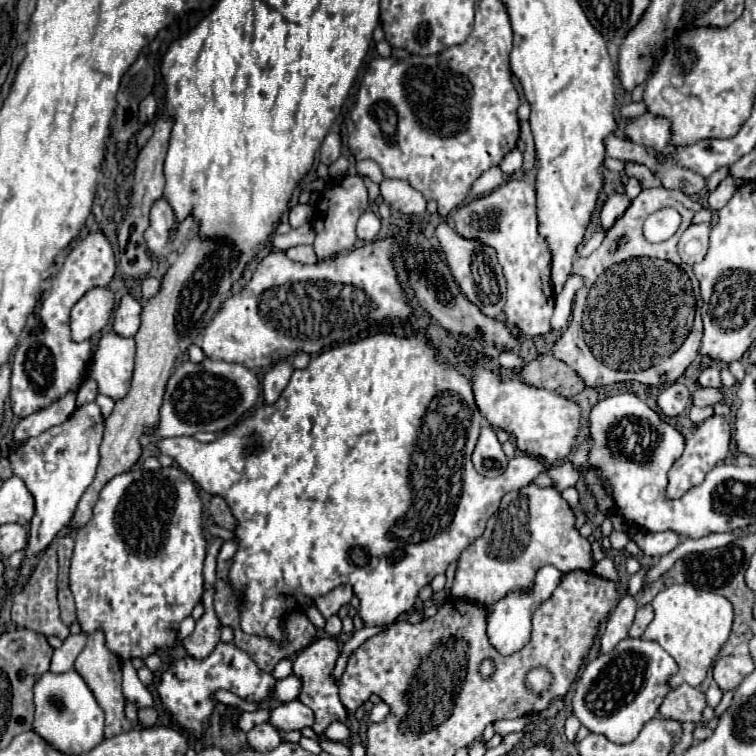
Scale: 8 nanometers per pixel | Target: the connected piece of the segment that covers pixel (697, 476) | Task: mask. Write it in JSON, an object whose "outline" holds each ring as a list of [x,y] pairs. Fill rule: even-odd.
{"outline":[[[712,415],[710,419],[700,423],[694,429],[692,437],[686,441],[686,449],[684,449],[682,457],[672,465],[672,469],[668,473],[668,479],[670,479],[668,489],[666,489],[668,497],[678,499],[686,491],[690,491],[694,485],[700,485],[704,481],[706,473],[730,455],[730,441],[732,441],[732,429],[730,429],[730,423],[724,417]]]}

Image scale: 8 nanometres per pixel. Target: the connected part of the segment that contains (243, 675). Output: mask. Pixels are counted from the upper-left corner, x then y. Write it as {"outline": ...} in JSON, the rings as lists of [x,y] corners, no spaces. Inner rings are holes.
{"outline":[[[218,643],[216,649],[204,661],[186,657],[170,665],[168,671],[160,675],[156,691],[166,711],[172,713],[176,721],[190,733],[200,735],[204,733],[208,725],[208,717],[214,709],[212,693],[216,689],[228,689],[246,701],[264,701],[264,699],[270,699],[274,683],[276,679],[268,673],[262,673],[244,651],[240,651],[232,643]]]}

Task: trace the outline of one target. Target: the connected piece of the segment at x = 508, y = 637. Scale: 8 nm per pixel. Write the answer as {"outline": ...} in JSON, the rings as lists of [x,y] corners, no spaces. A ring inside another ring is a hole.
{"outline":[[[544,565],[534,579],[534,585],[526,591],[512,591],[506,597],[502,597],[500,601],[496,601],[494,605],[486,607],[488,613],[488,639],[494,645],[494,649],[500,655],[512,655],[516,651],[520,651],[528,639],[530,639],[530,629],[532,629],[532,615],[538,609],[538,605],[542,605],[542,601],[548,601],[554,593],[554,589],[558,587],[562,579],[562,573],[552,567],[552,565]]]}

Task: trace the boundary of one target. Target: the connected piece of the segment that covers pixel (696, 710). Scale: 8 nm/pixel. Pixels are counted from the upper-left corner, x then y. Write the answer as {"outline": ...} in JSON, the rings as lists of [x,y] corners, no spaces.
{"outline":[[[680,685],[672,689],[660,705],[660,715],[676,721],[702,721],[702,709],[706,707],[706,697],[700,689],[690,685]]]}

